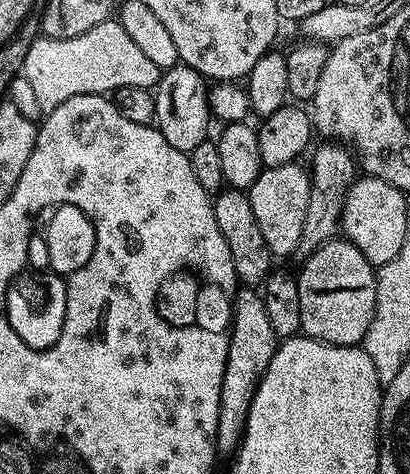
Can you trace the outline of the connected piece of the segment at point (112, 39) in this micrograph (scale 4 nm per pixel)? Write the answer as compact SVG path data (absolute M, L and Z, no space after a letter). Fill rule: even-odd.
M117 21L102 22L73 39L37 37L22 60L22 66L24 66L22 78L30 81L30 89L38 100L38 109L41 113L58 109L62 101L70 101L70 97L75 95L108 95L115 93L120 87L128 86L152 89L160 82L162 74L160 67L138 49L133 38Z

